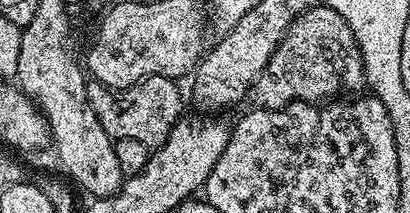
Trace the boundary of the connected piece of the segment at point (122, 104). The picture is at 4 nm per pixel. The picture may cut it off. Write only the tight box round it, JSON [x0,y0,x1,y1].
[85,77,183,149]

